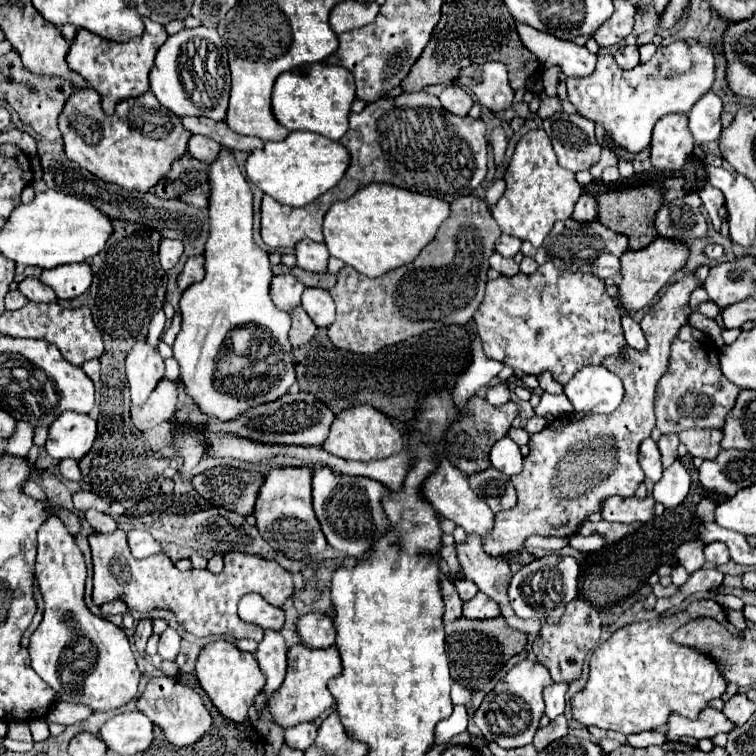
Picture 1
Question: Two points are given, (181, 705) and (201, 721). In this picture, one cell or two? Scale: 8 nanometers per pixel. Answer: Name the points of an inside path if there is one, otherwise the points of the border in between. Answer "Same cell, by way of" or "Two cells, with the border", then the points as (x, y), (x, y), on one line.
Same cell, by way of (193, 710)

